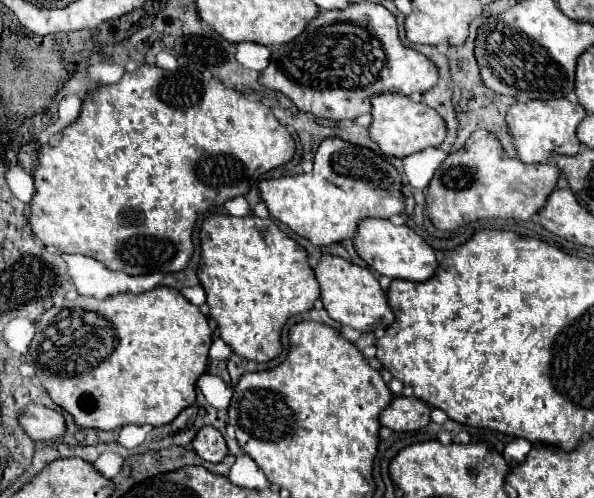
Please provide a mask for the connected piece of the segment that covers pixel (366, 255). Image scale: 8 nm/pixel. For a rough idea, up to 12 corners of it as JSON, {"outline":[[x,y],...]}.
{"outline":[[364,219],[354,245],[380,275],[436,275],[434,249],[408,225]]}

